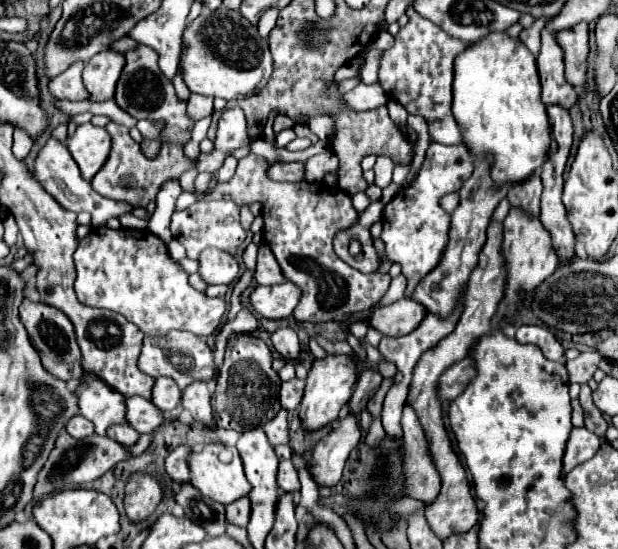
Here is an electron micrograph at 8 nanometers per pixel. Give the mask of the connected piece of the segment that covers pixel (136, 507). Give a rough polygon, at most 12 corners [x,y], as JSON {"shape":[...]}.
{"shape":[[131,473],[125,483],[125,513],[145,521],[161,503],[161,481]]}

